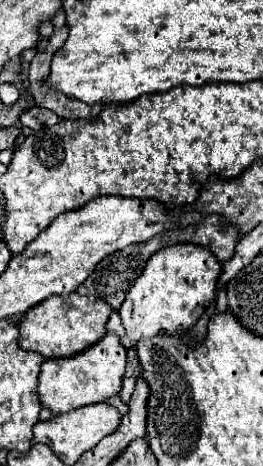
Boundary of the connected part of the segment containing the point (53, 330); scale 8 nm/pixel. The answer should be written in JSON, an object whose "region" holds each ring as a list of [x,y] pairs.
{"region":[[[77,292],[69,298],[49,296],[49,300],[43,300],[35,308],[29,308],[29,312],[25,312],[25,316],[19,320],[19,346],[23,350],[39,352],[45,358],[67,358],[79,354],[81,350],[101,340],[101,336],[105,336],[109,314],[111,306],[95,296],[81,296]]]}

